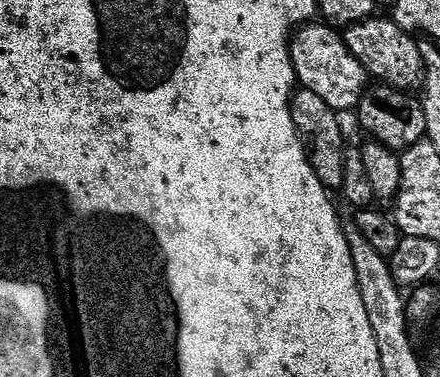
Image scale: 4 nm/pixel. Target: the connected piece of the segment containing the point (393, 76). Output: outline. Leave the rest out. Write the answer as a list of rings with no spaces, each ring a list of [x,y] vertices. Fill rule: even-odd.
[[[392,18],[364,19],[362,23],[344,28],[343,38],[347,49],[351,49],[355,61],[359,61],[359,65],[363,65],[365,72],[378,84],[407,92],[412,92],[422,86],[421,51],[413,40],[414,36],[404,31]]]

